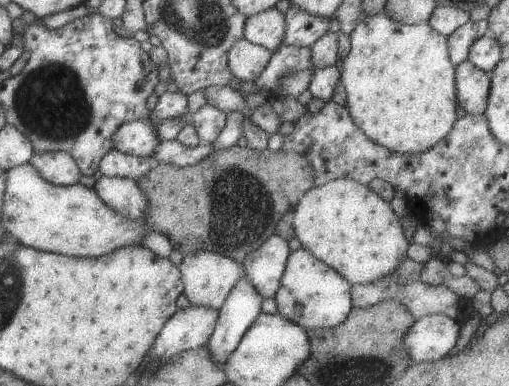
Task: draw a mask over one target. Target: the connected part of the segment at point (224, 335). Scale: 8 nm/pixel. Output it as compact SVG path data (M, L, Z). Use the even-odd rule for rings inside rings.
M243 273L221 307L217 328L207 345L216 363L224 366L237 350L250 324L261 314L262 298Z

